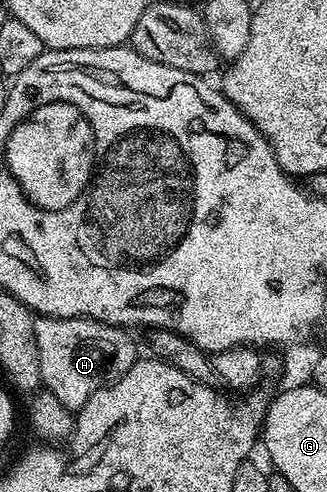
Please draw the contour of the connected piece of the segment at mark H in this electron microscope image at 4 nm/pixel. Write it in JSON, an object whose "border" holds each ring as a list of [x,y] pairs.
{"border":[[[40,316],[36,341],[43,387],[70,410],[78,410],[98,389],[117,380],[138,359],[129,333],[115,324],[103,324],[87,316]]]}

